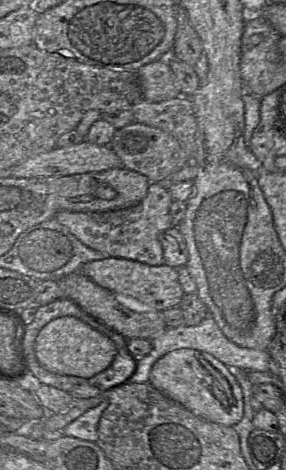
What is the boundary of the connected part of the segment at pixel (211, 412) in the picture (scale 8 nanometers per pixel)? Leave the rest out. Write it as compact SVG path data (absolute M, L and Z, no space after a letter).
M177 349L161 357L152 367L149 383L193 414L213 423L233 427L243 418L243 393L226 365L207 352Z

